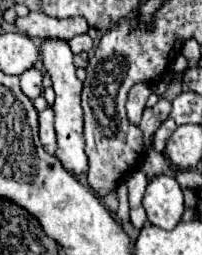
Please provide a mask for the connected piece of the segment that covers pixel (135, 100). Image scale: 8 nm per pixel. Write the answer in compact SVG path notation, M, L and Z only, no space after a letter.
M137 82L131 88L131 94L127 98L127 116L129 116L129 122L139 124L149 94L151 94L151 84L147 84L147 82Z

